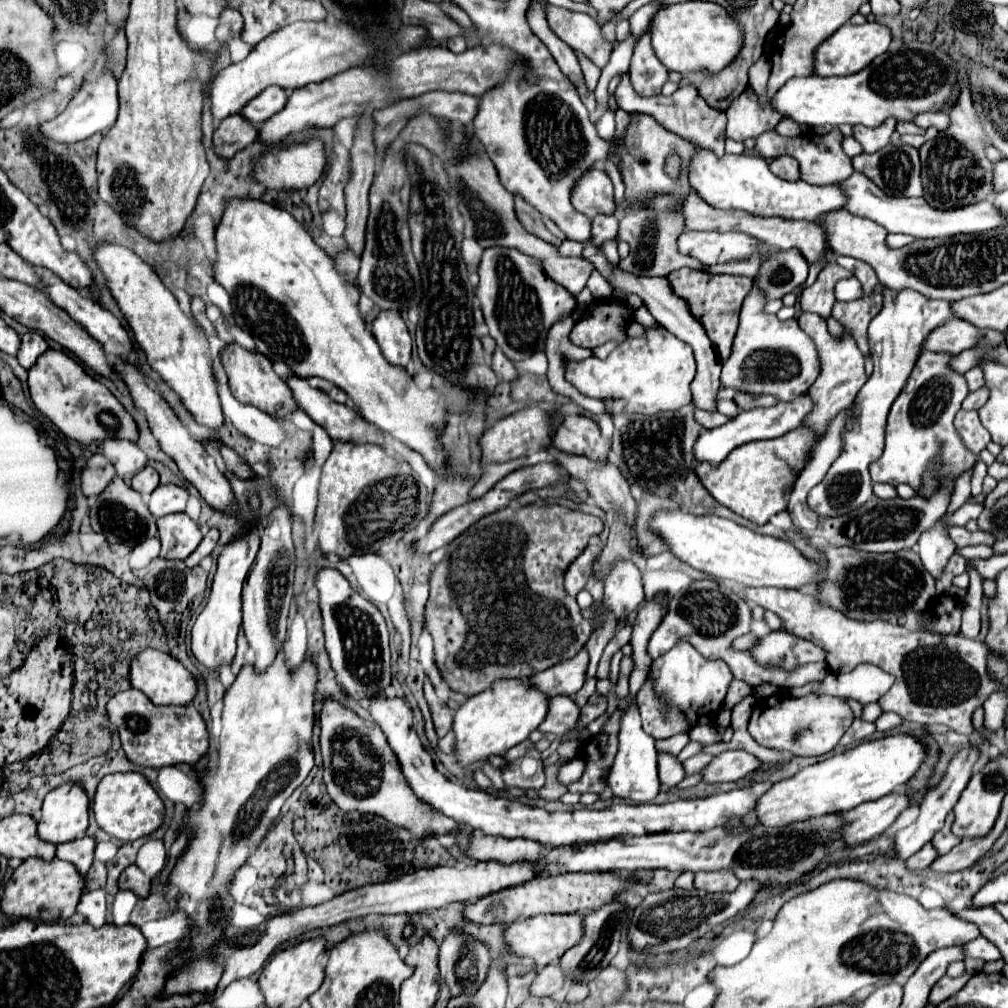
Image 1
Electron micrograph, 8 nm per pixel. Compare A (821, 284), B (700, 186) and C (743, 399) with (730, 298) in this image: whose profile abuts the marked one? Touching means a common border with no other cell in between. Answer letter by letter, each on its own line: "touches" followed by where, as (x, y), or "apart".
A: apart
B: apart
C: apart

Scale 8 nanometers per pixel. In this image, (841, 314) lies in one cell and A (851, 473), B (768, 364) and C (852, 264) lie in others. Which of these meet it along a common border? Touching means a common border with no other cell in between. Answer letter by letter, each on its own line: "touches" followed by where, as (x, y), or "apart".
A: touches (869, 324)
B: apart
C: touches (868, 295)

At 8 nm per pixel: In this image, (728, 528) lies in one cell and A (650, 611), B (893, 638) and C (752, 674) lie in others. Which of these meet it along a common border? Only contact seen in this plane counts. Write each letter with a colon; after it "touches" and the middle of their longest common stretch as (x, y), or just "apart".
A: apart
B: touches (776, 587)
C: touches (717, 580)

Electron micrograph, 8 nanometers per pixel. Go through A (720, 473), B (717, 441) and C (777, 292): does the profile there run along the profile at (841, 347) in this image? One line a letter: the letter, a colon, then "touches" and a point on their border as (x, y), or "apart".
A: touches (809, 429)
B: touches (812, 406)
C: apart

